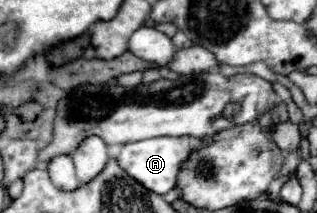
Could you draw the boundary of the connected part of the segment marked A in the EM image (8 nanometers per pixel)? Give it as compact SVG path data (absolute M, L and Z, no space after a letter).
M153 137L153 139L123 145L117 161L143 187L147 187L153 193L165 195L167 191L171 191L177 185L181 165L189 159L189 155L191 155L189 137Z

